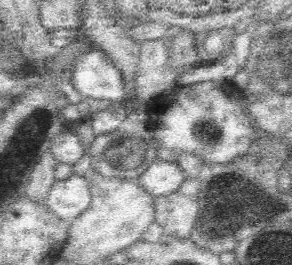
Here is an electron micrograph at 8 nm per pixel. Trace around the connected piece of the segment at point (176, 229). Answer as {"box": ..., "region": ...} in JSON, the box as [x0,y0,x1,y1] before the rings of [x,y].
{"box":[154,179,200,238],"region":[[[185,179],[176,192],[154,198],[154,222],[162,226],[164,235],[190,238],[200,210],[198,179]]]}

